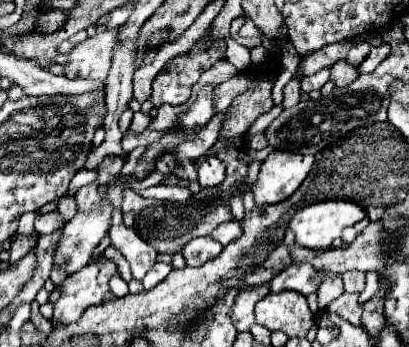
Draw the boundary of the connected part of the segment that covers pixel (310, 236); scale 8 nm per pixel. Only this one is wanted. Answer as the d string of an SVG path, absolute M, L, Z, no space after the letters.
M318 201L298 209L290 221L290 229L296 235L296 243L308 249L328 249L344 227L352 227L364 217L366 211L352 201Z

